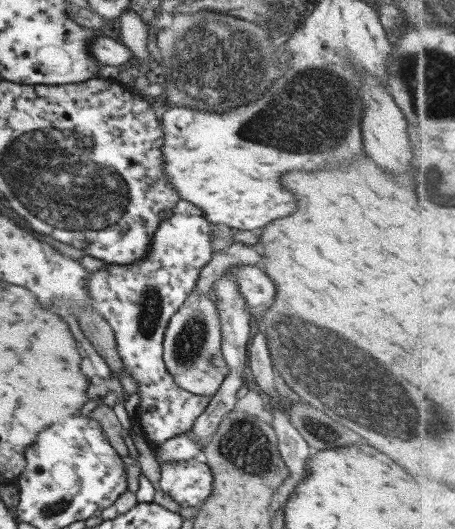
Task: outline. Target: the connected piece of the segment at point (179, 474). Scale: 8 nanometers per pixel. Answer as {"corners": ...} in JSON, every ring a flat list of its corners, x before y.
{"corners":[[144,441,160,466,157,486,162,492,171,496,183,512,189,511,191,507,198,508,203,504,210,495,212,487,212,474,209,467,193,457,189,460,162,462,156,456,156,450,160,444]]}

